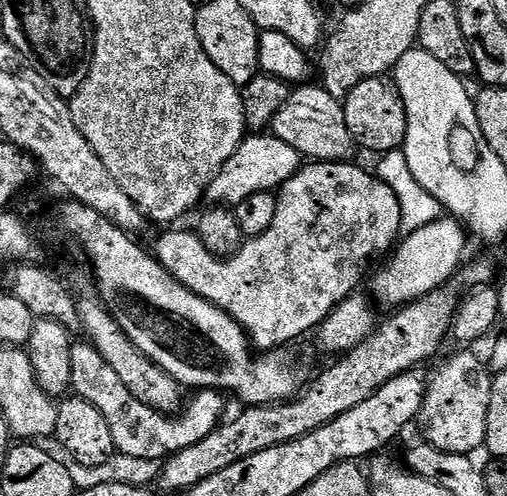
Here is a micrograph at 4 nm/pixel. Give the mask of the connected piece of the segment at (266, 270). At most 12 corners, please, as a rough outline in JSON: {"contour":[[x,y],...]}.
{"contour":[[312,161],[230,258],[153,256],[256,351],[312,333],[400,241],[401,202]]}

